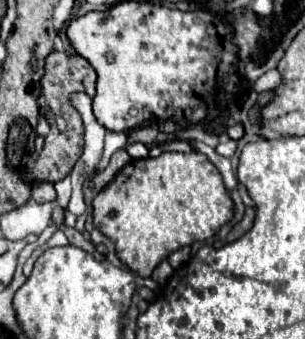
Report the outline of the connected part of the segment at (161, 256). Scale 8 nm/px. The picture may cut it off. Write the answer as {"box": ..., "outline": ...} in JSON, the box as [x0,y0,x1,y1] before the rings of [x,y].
{"box":[93,150,233,278],"outline":[[[191,150],[189,154],[181,152],[163,152],[157,158],[131,160],[123,166],[115,178],[95,196],[93,200],[93,224],[105,236],[115,242],[117,256],[125,262],[133,272],[147,278],[153,268],[165,260],[171,252],[181,246],[189,246],[197,240],[211,238],[223,224],[233,218],[233,200],[223,186],[219,170],[207,160],[205,154]]]}

